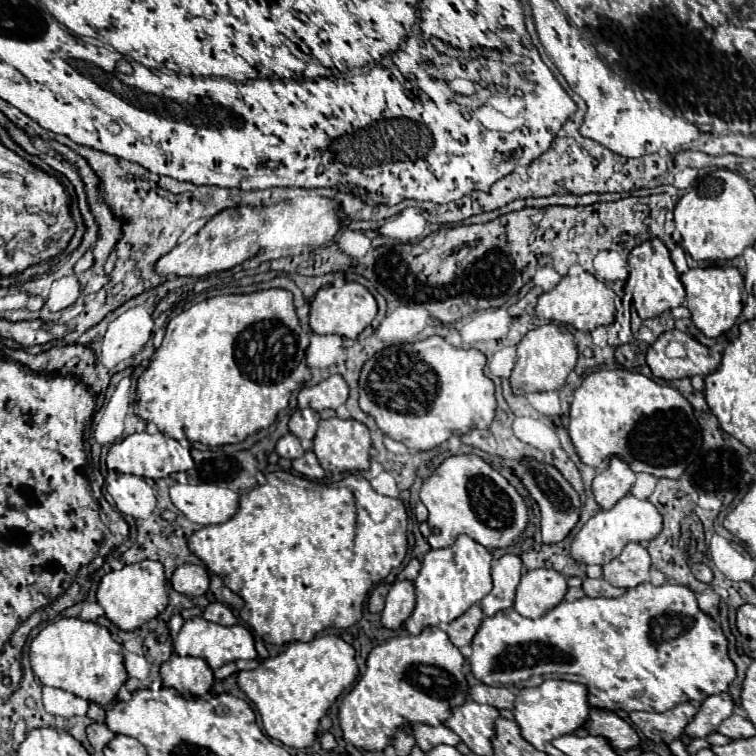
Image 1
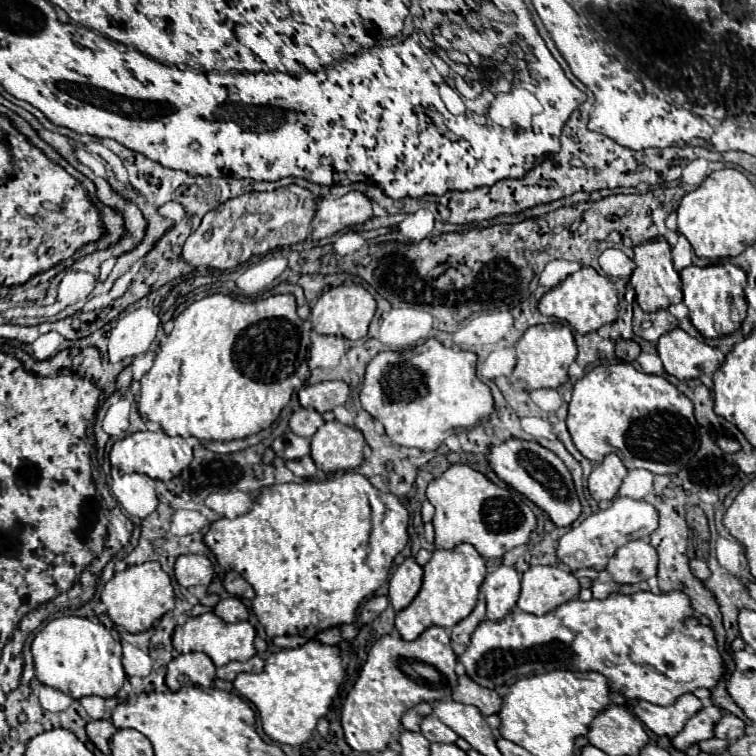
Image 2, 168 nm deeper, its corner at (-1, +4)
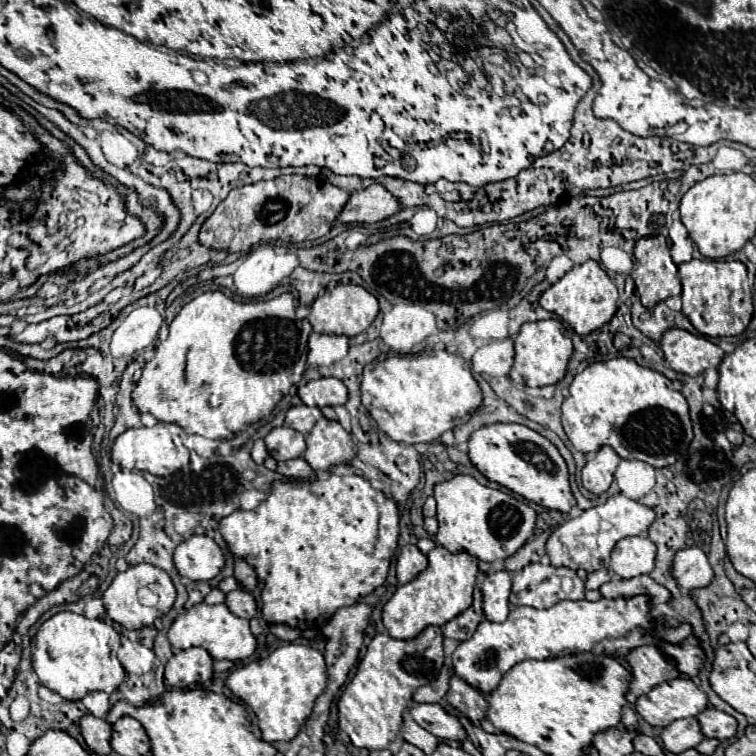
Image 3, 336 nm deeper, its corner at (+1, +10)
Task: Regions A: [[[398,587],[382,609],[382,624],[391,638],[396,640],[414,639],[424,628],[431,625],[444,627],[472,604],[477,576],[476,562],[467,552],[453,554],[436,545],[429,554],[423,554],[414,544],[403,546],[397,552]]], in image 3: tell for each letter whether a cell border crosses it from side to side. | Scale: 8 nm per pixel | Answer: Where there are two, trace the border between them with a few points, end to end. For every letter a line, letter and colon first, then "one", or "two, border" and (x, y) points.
A: two, border (426, 554), (426, 566), (405, 583), (398, 584)

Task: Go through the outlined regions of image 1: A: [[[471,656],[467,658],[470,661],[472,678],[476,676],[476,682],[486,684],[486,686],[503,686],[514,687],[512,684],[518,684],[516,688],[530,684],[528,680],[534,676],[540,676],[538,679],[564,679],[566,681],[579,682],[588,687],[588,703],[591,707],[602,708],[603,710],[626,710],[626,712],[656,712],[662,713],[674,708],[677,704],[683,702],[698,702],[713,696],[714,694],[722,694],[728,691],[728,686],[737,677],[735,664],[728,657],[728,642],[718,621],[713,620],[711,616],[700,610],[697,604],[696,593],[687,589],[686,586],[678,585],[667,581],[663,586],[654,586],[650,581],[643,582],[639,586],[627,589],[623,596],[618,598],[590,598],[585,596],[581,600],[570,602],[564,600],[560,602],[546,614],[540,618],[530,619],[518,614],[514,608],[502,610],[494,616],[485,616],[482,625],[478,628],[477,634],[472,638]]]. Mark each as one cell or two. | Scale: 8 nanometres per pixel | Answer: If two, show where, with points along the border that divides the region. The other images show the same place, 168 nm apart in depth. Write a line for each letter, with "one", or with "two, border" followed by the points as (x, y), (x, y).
A: one

